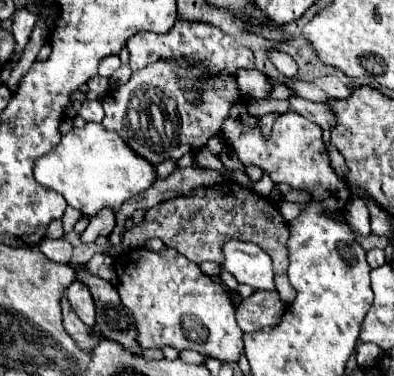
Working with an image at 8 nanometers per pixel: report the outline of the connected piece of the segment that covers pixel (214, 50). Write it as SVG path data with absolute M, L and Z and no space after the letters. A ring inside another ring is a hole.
M178 20L176 26L166 32L166 34L156 34L156 32L140 32L128 40L128 50L130 50L130 68L132 72L146 68L148 64L160 60L160 58L178 58L178 56L188 56L196 62L202 62L208 66L210 74L220 74L222 70L228 70L230 74L236 74L236 68L254 68L254 56L248 48L240 46L224 34L222 30L208 26L208 24L196 24L188 20Z

